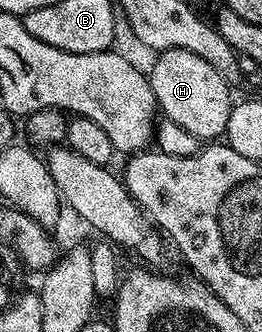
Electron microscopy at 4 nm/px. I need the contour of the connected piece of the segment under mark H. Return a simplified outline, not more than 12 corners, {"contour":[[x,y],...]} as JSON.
{"contour":[[183,49],[148,69],[161,116],[200,139],[228,127],[231,86]]}

